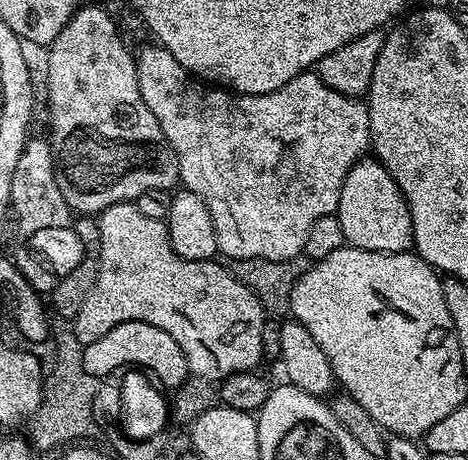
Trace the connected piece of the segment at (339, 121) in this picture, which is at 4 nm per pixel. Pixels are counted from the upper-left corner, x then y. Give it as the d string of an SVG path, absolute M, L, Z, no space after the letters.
M156 42L148 43L135 52L139 92L147 110L155 114L171 150L175 150L180 183L199 194L211 210L218 253L229 256L230 261L298 259L304 253L311 226L321 216L336 213L347 174L370 151L368 103L331 90L313 70L301 72L271 94L234 94L194 78L175 62L175 54Z

